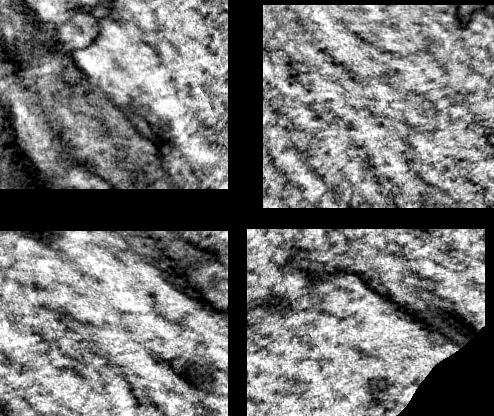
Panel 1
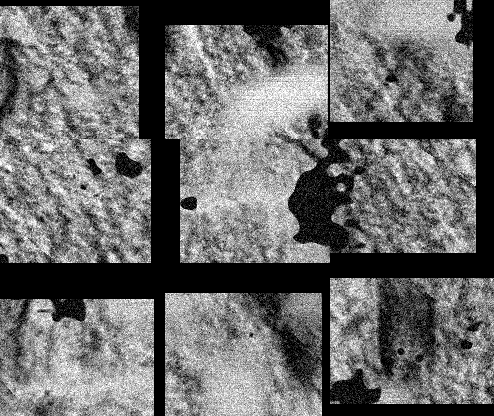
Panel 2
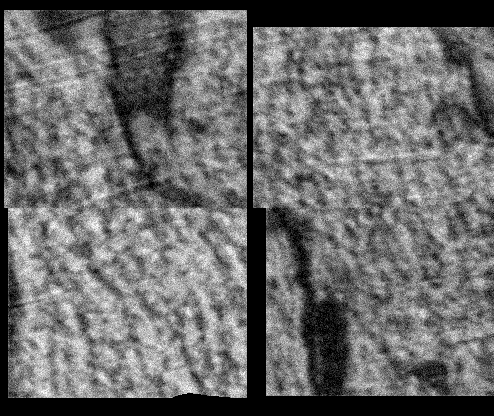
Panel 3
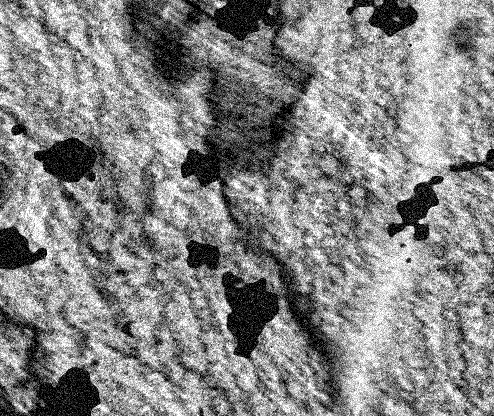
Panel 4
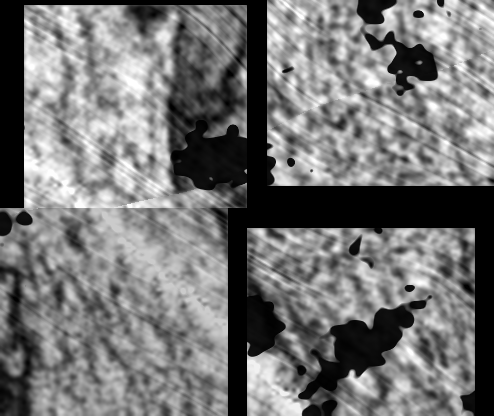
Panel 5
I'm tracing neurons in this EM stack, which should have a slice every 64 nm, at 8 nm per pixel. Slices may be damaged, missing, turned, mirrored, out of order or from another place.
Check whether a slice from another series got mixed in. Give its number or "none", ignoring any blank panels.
none

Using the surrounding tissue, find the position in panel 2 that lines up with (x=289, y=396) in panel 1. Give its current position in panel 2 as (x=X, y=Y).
(x=209, y=117)

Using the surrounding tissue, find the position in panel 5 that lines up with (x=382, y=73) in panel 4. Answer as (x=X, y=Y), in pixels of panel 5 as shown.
(x=311, y=7)

